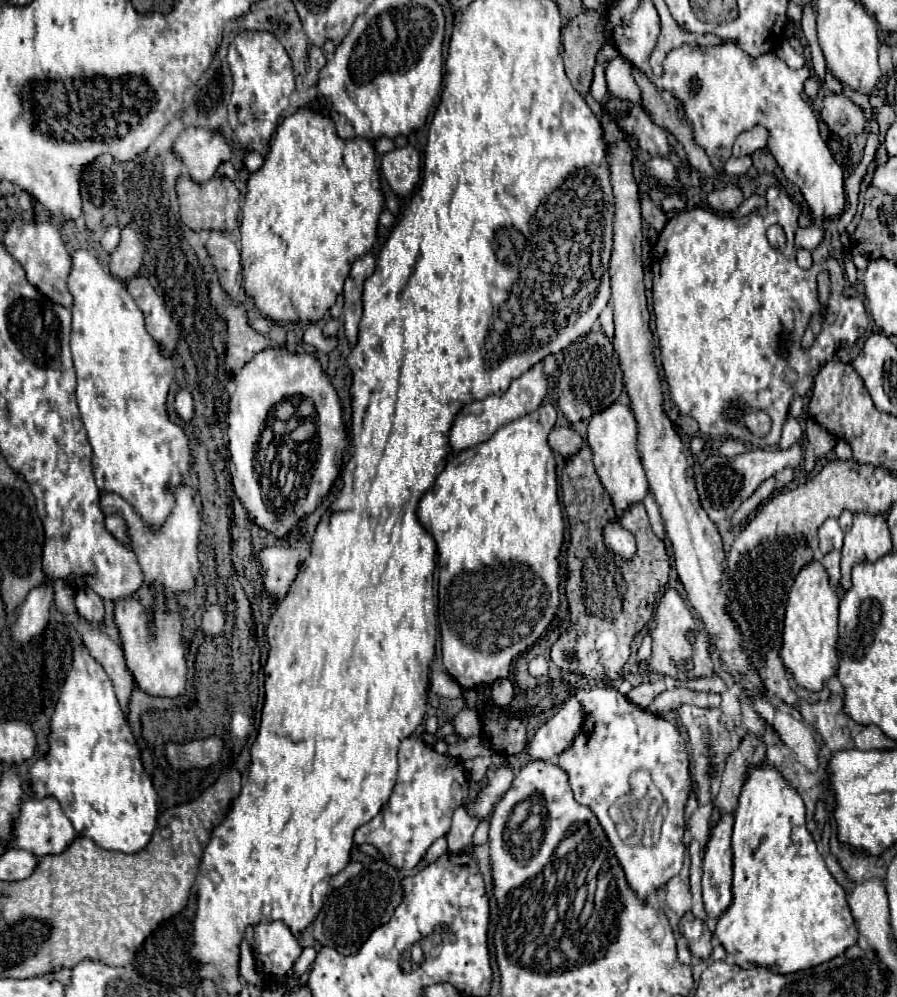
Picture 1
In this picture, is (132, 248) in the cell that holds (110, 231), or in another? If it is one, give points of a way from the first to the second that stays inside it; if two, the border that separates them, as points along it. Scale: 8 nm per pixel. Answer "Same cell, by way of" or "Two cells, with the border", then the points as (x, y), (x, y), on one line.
Two cells, with the border (108, 256), (110, 256), (111, 252), (114, 252), (115, 248), (117, 248), (117, 246), (119, 245), (120, 231), (122, 230), (122, 227)

